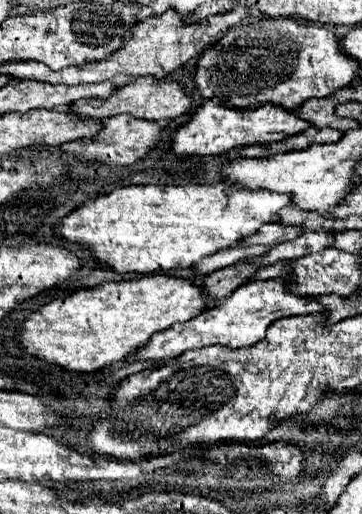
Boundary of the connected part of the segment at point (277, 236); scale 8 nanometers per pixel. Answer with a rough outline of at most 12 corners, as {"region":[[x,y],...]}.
{"region":[[264,225],[250,241],[278,245],[300,237],[304,227],[300,225]]}

